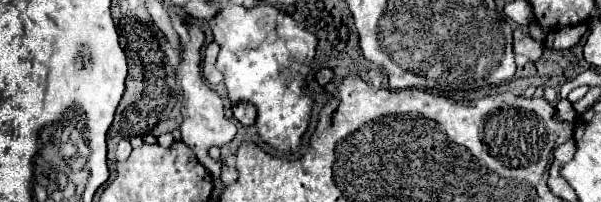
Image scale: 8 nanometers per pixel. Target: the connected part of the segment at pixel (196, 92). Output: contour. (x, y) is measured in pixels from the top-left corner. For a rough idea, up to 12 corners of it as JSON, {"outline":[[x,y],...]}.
{"outline":[[203,31],[177,67],[183,87],[181,137],[205,157],[229,145],[237,127],[225,119],[221,97],[203,81]]}

